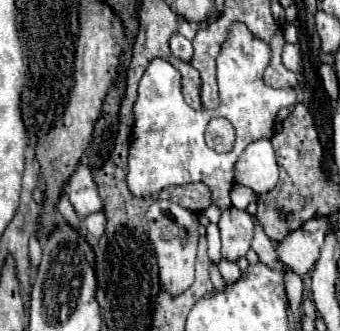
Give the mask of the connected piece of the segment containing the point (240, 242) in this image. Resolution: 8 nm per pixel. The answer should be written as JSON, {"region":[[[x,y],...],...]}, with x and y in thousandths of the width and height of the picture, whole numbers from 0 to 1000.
{"region":[[[674,625],[656,637],[644,662],[650,692],[650,770],[668,789],[697,789],[721,776],[738,746],[738,722],[750,704],[744,662],[726,637],[703,637]]]}

